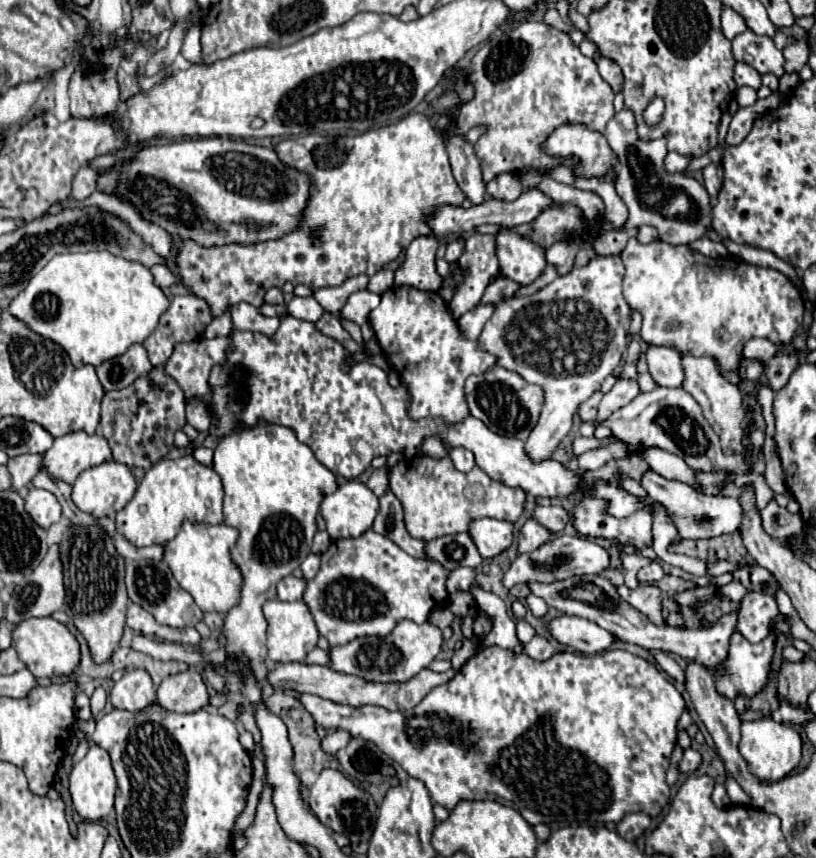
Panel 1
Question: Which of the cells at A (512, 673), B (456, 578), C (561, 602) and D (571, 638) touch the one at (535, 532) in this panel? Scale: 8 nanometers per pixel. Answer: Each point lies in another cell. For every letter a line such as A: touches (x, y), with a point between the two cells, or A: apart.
A: apart
B: apart
C: apart
D: apart

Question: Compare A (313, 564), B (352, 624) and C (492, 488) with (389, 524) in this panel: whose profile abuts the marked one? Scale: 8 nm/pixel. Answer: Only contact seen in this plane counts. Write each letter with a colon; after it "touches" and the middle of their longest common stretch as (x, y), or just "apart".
A: apart
B: touches (396, 544)
C: touches (404, 519)

